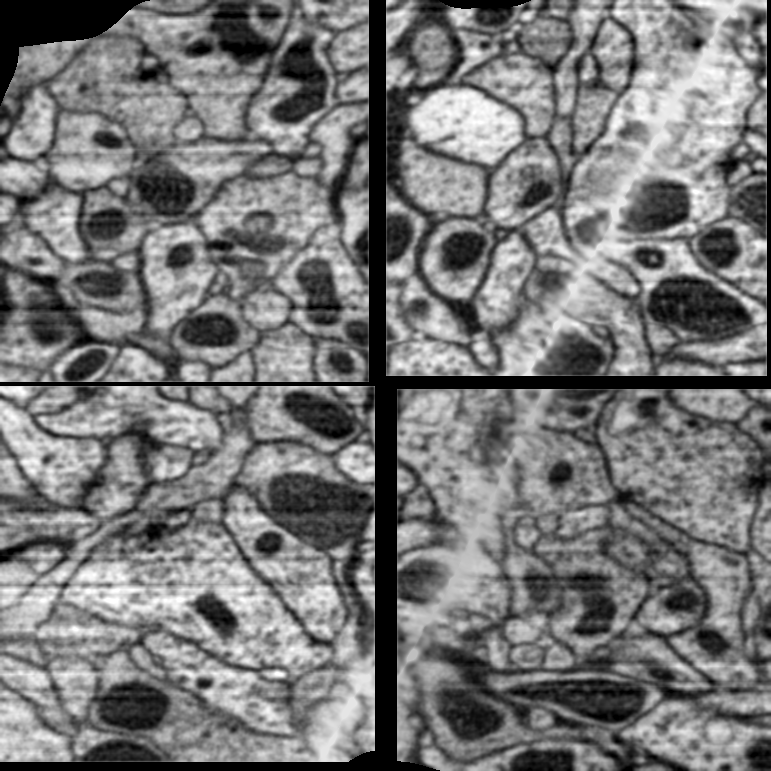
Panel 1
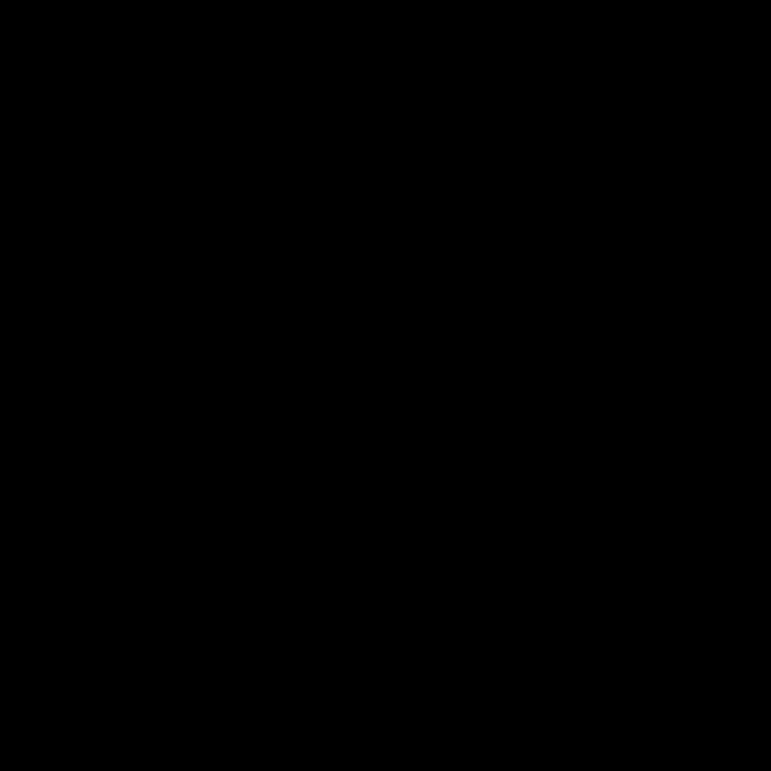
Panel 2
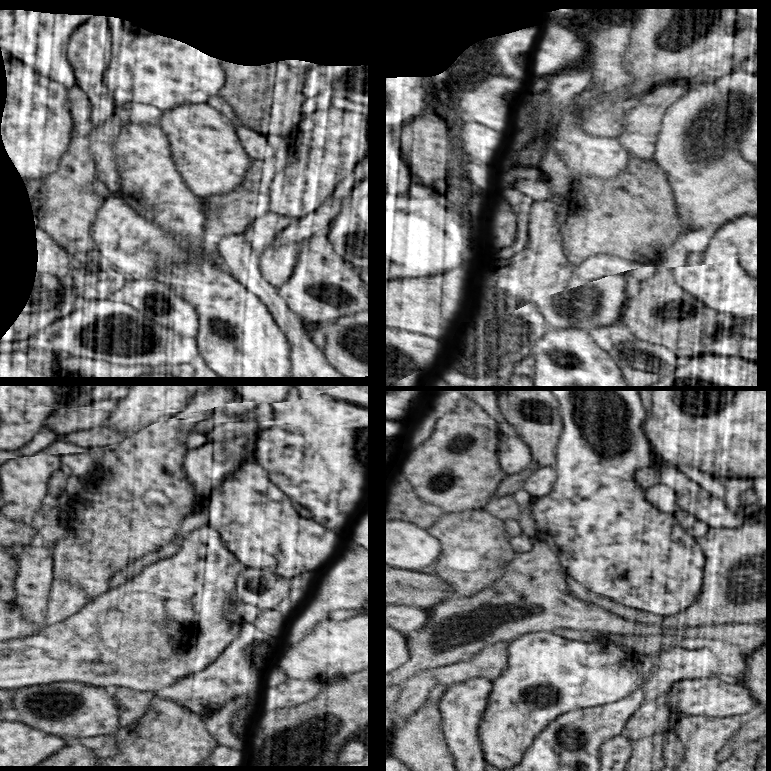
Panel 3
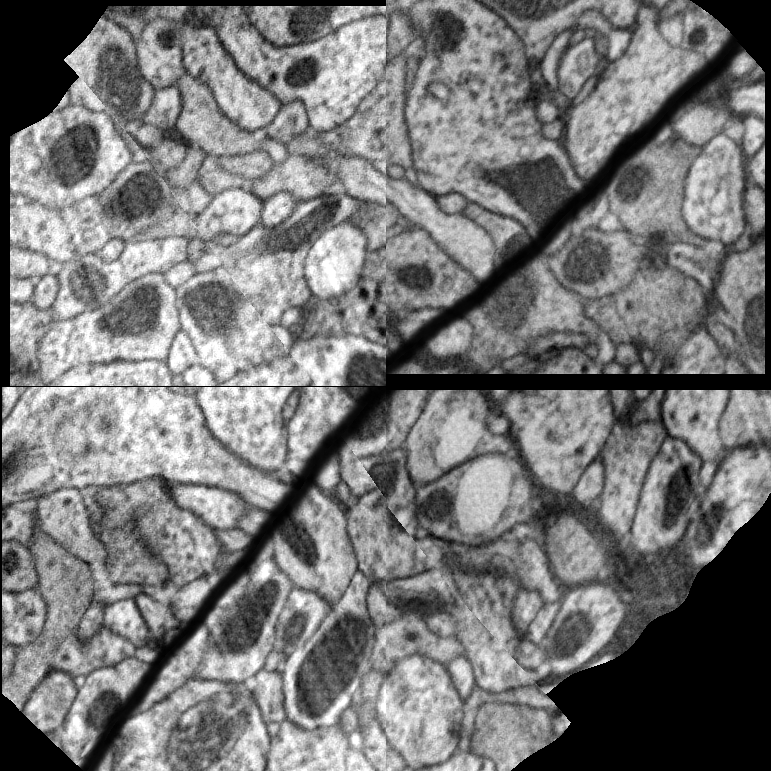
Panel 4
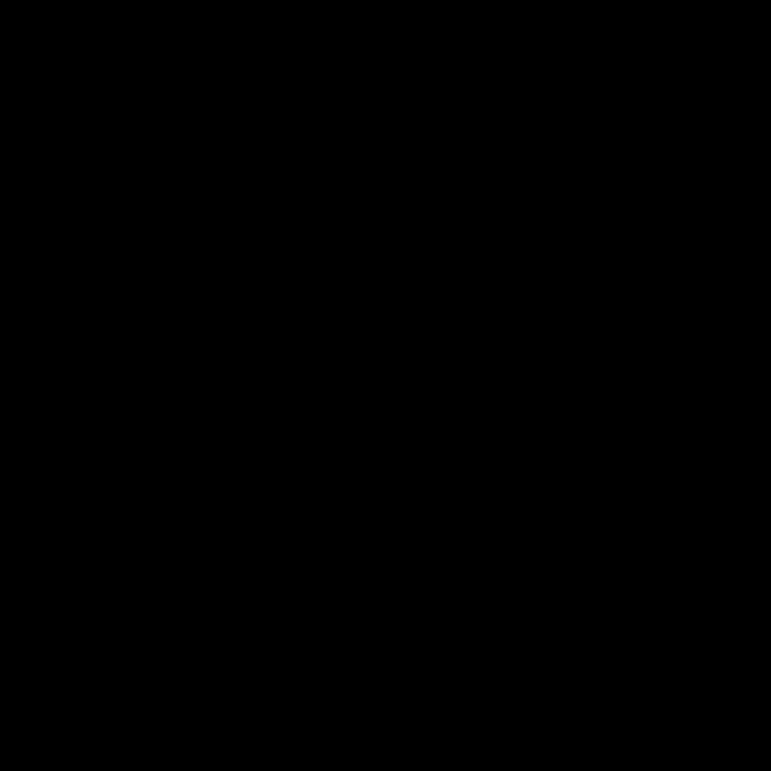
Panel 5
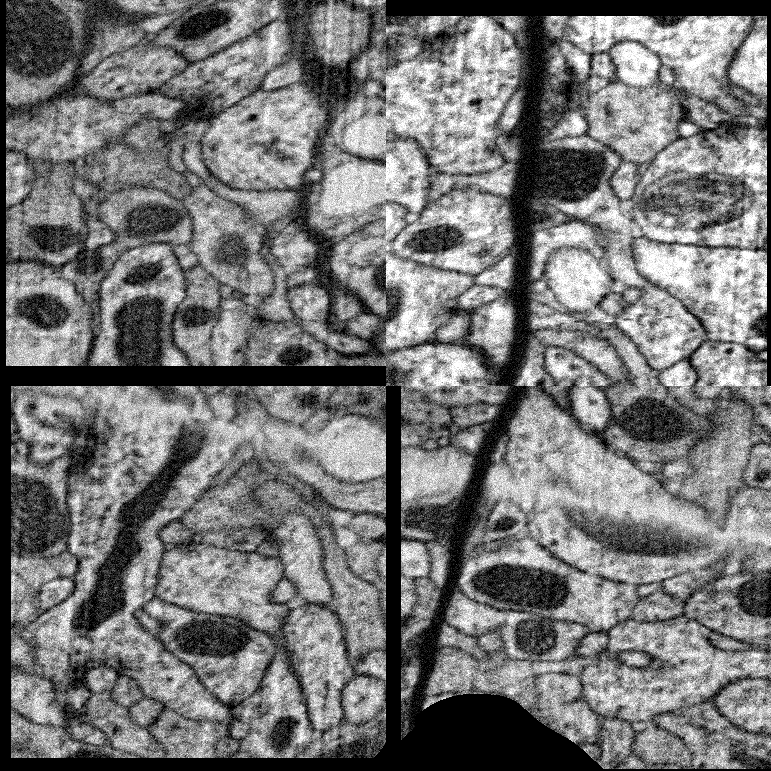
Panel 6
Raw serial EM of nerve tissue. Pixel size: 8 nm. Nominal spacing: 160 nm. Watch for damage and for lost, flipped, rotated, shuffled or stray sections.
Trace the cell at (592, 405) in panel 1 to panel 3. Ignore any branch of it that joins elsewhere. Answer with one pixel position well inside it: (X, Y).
(260, 526)

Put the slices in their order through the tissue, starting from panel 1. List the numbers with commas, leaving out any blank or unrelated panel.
1, 3, 4, 6

